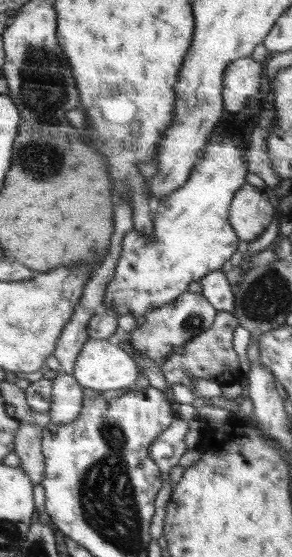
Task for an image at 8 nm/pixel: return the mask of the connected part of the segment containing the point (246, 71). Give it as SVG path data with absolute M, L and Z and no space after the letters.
M244 57L233 62L224 75L224 107L228 113L238 113L250 95L260 91L260 63Z

